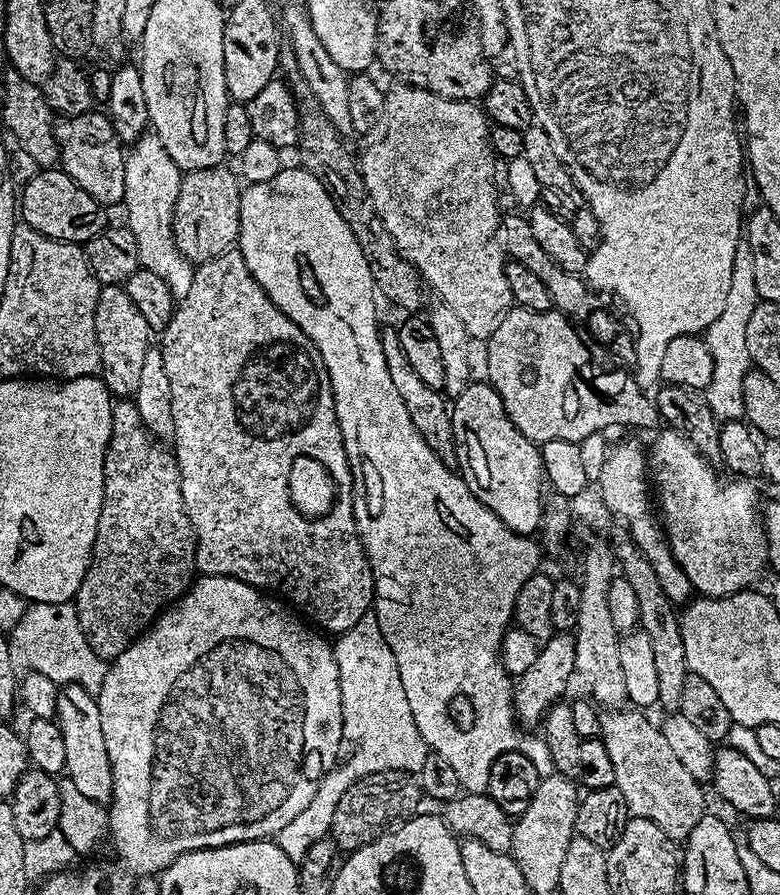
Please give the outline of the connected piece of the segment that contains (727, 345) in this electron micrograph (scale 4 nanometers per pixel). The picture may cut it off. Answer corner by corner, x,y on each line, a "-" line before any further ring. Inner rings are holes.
741,242
736,245
730,270
730,290
726,290
726,303
722,305
722,314
718,314
718,318
714,318
712,325
706,329
710,358
714,358
714,374
702,395
720,422
739,420
744,414
742,382
750,370
746,350
746,325
750,323
750,314
754,314
754,306
760,301
758,286
754,286
754,261
750,258
750,246

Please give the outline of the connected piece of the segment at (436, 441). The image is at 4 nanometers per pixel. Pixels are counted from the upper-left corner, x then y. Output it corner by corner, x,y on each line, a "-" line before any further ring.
384,328
380,334
382,342
382,354
386,358
386,370
390,370
390,382
394,382
394,390
398,390
398,398
402,398
402,406
406,406
406,414
410,414
410,422
414,422
414,430
434,450
434,454
444,463
447,468
455,469
456,447
454,446
454,426
452,425
452,409
443,391
439,388
426,386
418,374
414,374
414,369
410,366
410,361
406,359
406,353
402,351
402,342
398,342
396,328

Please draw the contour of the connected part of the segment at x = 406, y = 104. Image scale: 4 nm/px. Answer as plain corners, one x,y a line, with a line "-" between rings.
399,87
394,89
393,92
389,91
384,101
384,119
382,121
382,133
384,132
384,137
381,140
374,141
364,153
359,153
358,163
360,173
364,179
364,188
368,191
368,198
372,201
374,210
382,222
382,226
386,226
390,238
394,238
394,242
398,246
400,253
420,273
423,283
431,291
433,288
440,295
437,297
446,306
450,306
450,310
454,310
454,314
458,314
458,318
462,320
462,326
466,326
469,337
473,341
487,341
488,337
492,335
492,332
500,324
504,313
513,307
510,286
506,283
506,274
504,273
506,252
502,247
501,241
498,239
498,233
502,228
502,212
496,209
496,184
492,181
492,160
494,161
494,153
492,144
488,141
490,121
483,111
471,100
451,100
445,96
428,92
425,88

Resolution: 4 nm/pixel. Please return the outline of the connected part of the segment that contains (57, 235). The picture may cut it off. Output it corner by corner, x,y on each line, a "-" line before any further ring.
59,167
37,171
35,178
23,185
18,196
18,212
23,223
52,240
66,240
81,246
106,226
105,205
86,194
86,190
79,188

